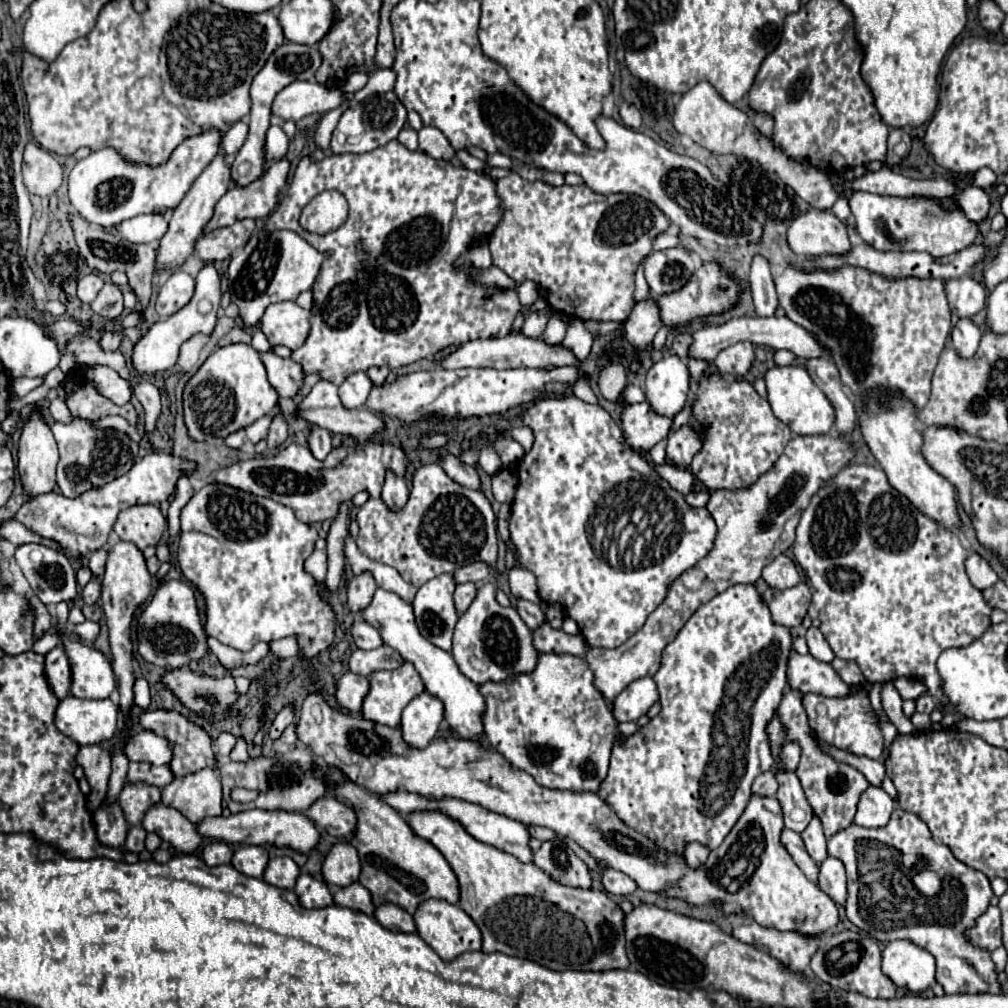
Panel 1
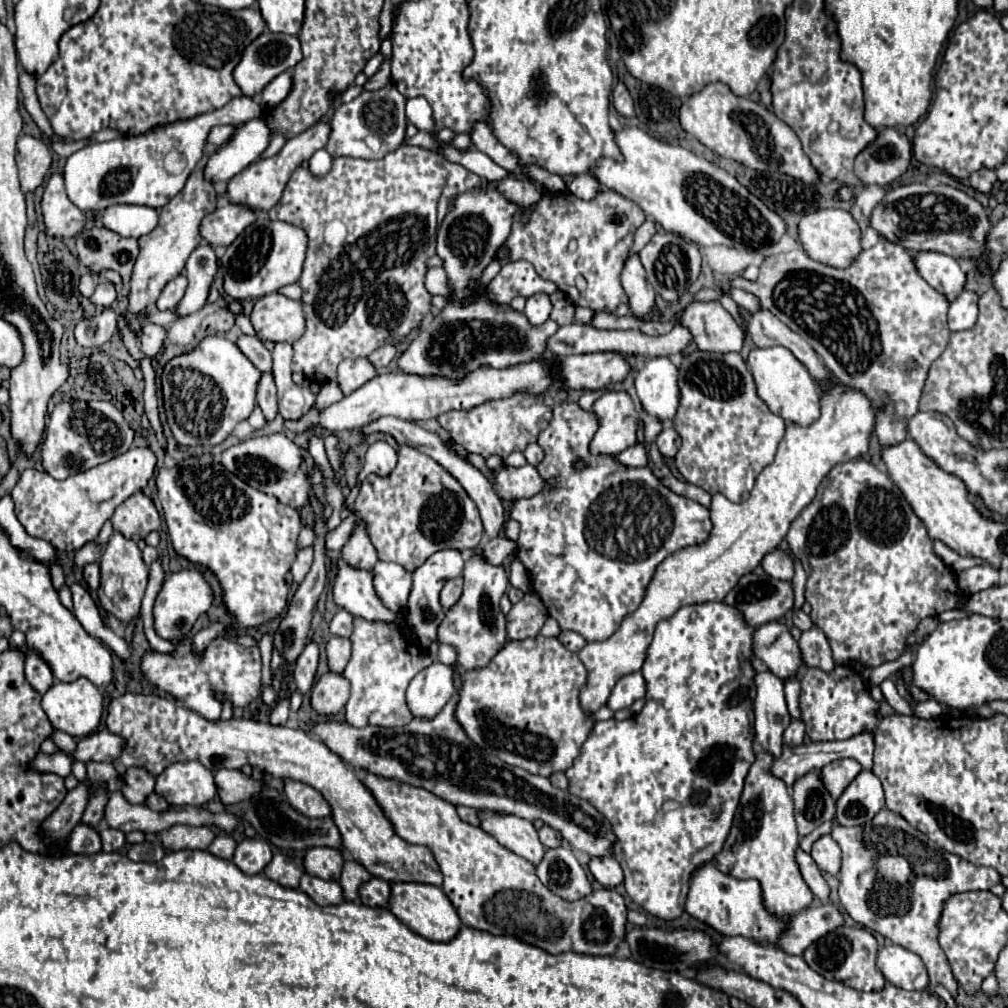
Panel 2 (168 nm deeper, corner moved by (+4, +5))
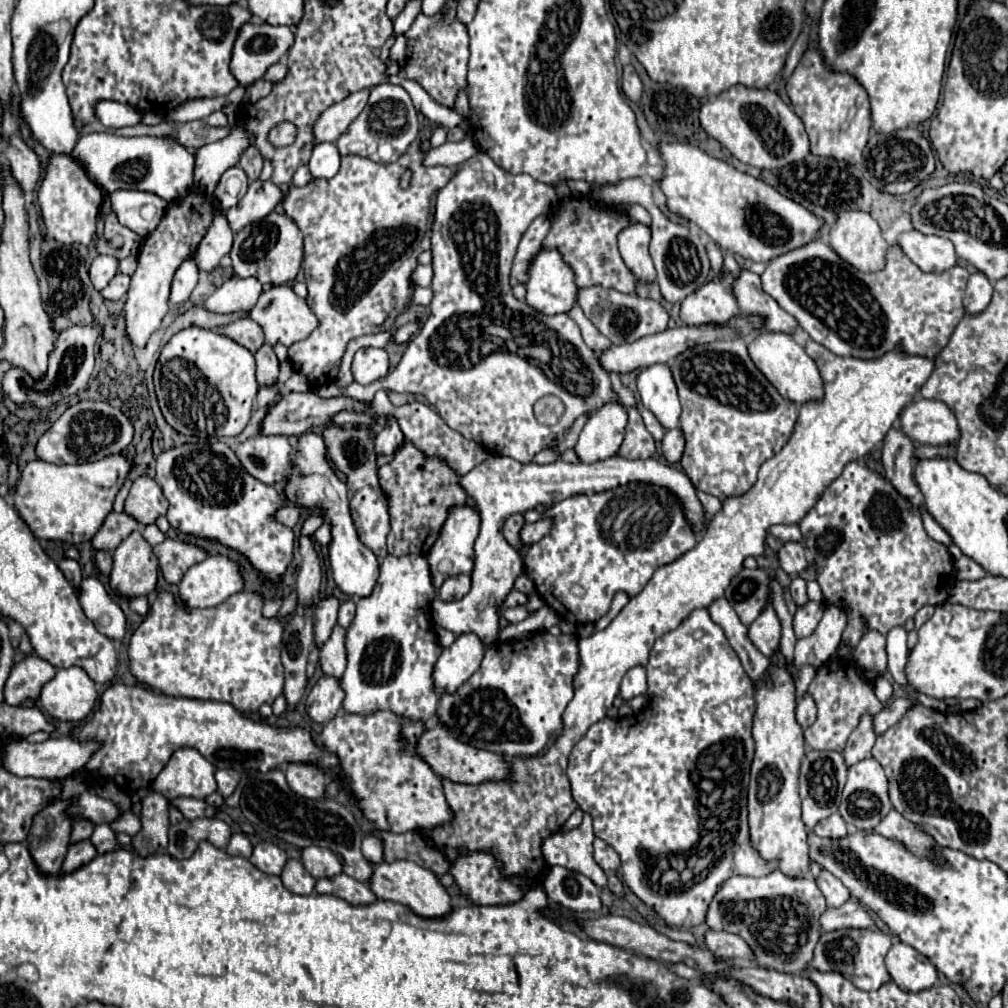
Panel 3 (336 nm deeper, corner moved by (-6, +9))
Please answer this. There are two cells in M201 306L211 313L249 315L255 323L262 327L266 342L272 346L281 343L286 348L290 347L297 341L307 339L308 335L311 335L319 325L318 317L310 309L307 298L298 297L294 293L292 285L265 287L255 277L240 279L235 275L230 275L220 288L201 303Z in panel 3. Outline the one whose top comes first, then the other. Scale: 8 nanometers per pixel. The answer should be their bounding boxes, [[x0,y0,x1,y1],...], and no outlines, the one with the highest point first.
[[201,275,266,315],[248,284,319,348]]

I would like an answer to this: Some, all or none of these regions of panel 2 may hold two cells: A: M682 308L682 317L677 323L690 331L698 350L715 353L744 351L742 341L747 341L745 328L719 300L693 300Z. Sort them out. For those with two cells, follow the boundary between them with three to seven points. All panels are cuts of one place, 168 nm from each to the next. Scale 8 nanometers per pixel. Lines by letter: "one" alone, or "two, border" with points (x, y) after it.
A: one

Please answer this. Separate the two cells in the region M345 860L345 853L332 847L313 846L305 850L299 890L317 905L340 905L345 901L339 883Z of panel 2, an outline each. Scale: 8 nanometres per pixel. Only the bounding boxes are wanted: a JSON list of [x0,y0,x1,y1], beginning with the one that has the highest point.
[[303,846,346,881],[299,872,345,906]]

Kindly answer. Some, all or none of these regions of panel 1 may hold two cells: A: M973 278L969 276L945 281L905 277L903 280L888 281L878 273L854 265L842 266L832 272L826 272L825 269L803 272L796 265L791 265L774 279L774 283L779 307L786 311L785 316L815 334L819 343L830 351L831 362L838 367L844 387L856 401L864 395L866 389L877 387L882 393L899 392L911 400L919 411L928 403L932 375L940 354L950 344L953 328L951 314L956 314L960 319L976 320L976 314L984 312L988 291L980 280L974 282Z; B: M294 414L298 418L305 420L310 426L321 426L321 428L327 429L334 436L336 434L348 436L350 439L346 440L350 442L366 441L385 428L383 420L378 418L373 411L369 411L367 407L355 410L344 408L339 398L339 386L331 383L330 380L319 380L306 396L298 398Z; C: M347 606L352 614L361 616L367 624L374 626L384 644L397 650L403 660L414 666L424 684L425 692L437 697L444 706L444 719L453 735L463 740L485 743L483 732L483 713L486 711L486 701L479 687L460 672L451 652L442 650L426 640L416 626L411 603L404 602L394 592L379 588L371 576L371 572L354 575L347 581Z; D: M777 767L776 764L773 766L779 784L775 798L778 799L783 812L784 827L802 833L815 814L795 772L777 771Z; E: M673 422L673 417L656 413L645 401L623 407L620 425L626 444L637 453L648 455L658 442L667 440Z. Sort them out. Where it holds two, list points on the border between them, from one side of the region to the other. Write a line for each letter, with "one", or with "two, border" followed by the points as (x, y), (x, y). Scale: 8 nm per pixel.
A: two, border (945, 281), (945, 294), (951, 313)
B: one
C: two, border (378, 587), (371, 597), (370, 603), (361, 611), (360, 615)
D: one
E: one

